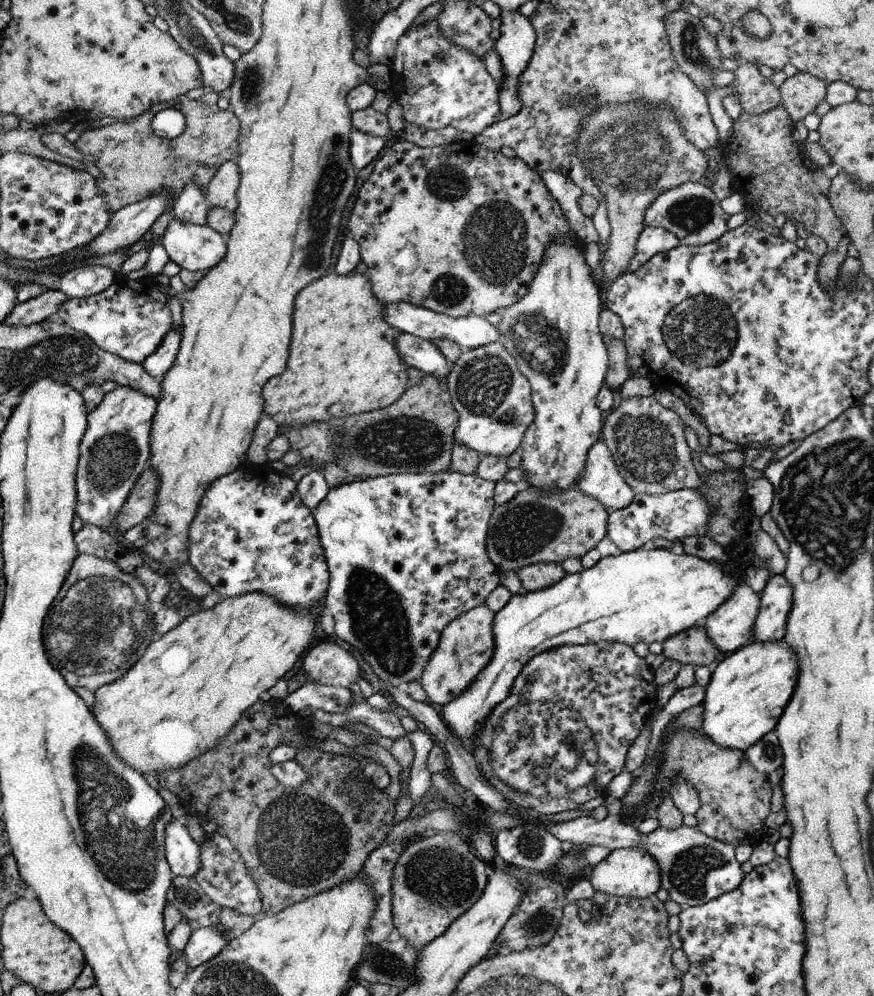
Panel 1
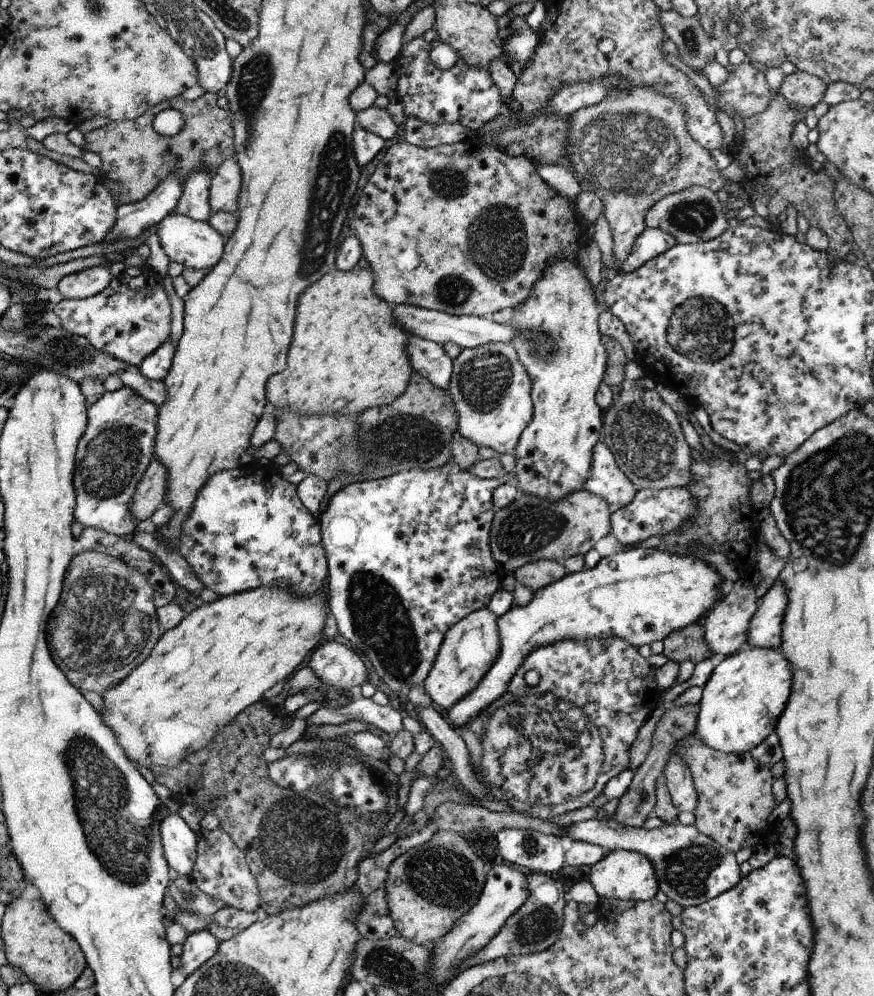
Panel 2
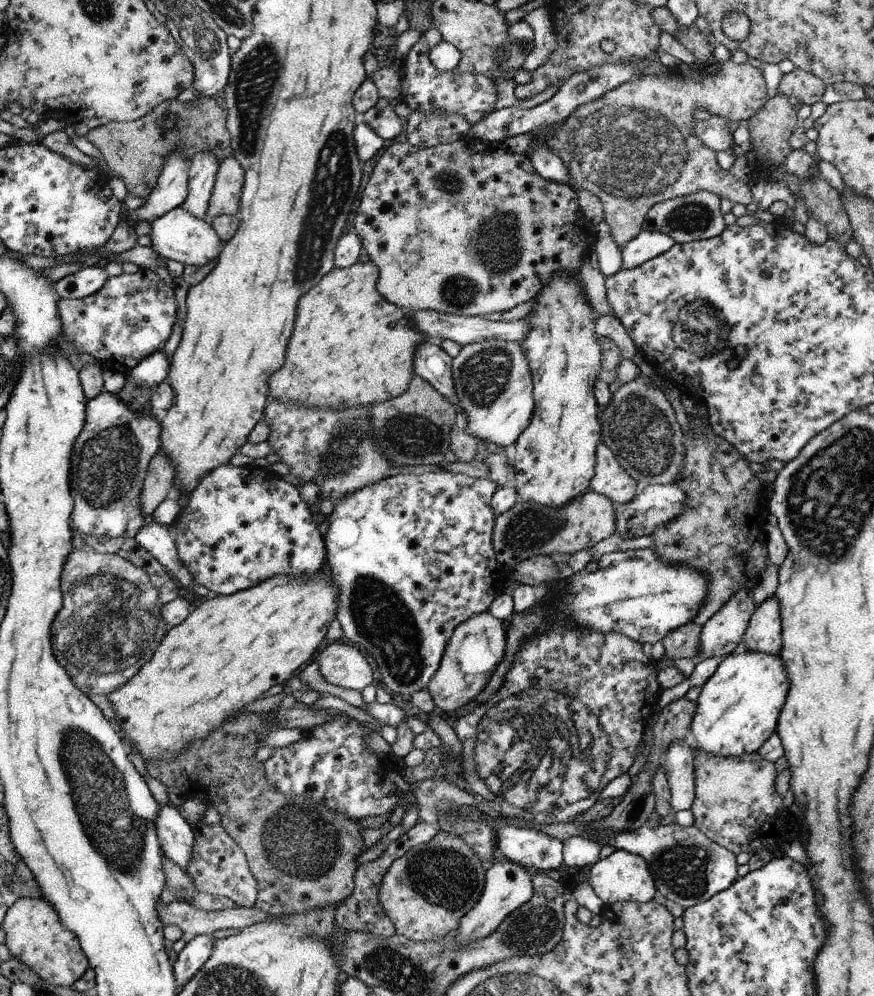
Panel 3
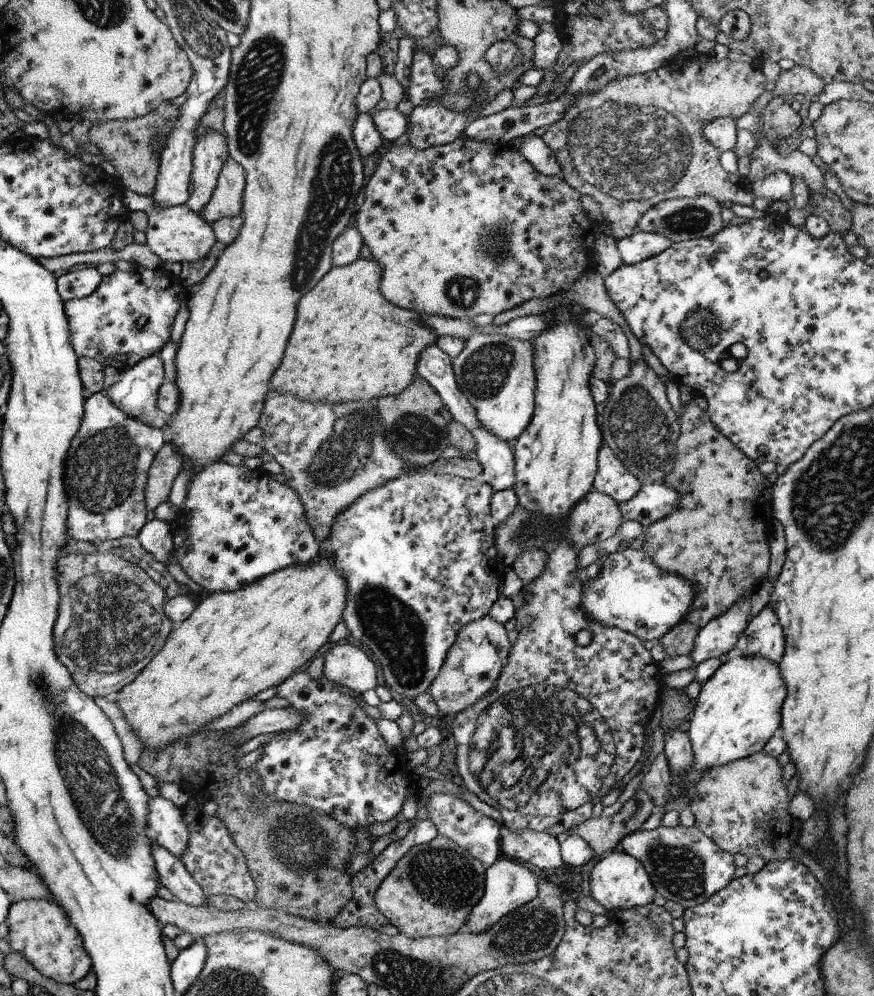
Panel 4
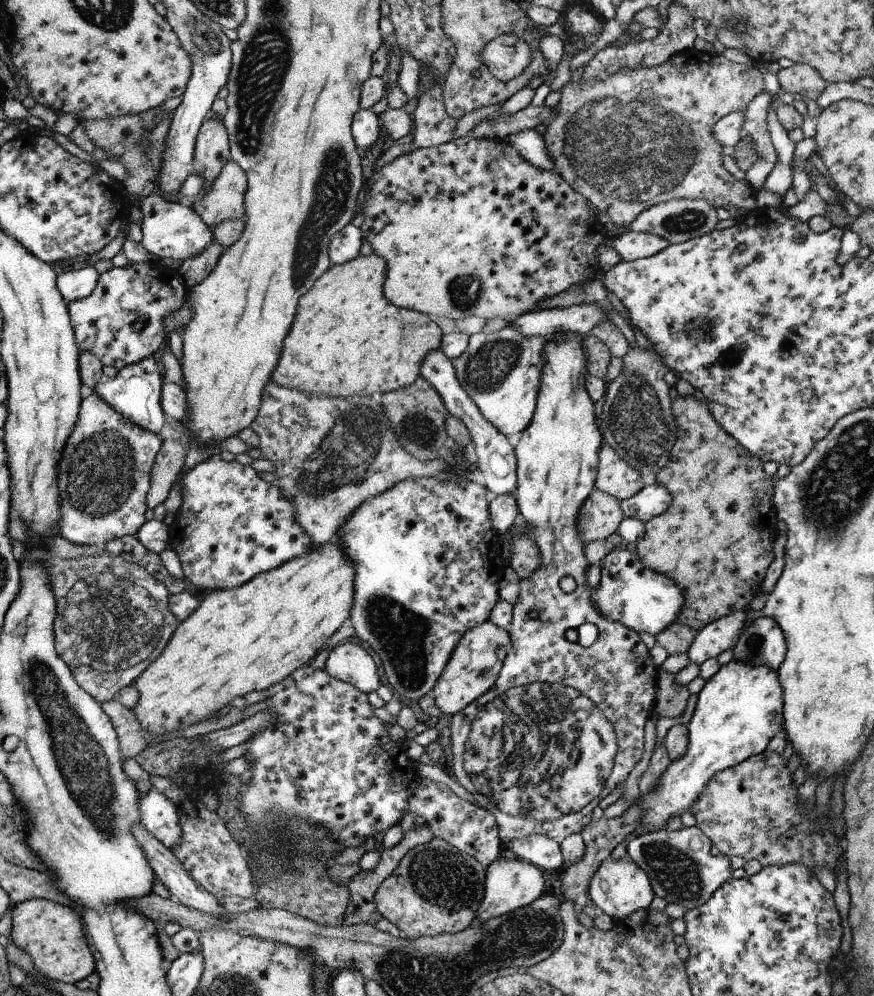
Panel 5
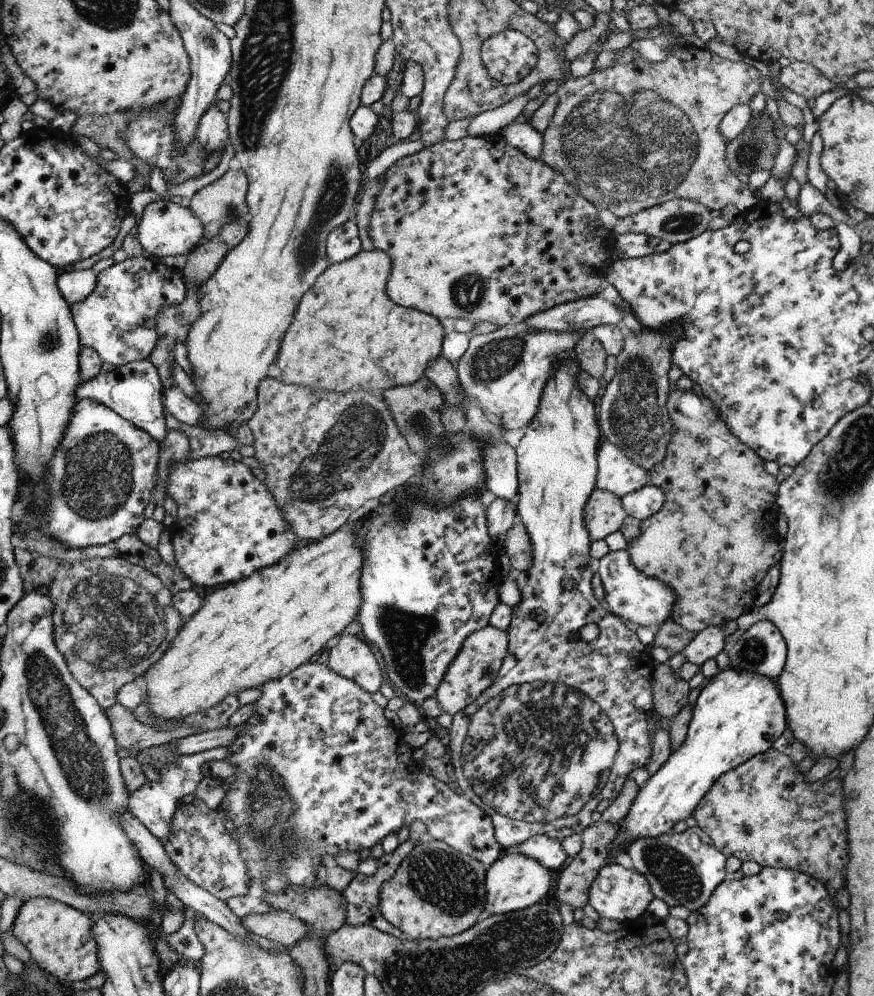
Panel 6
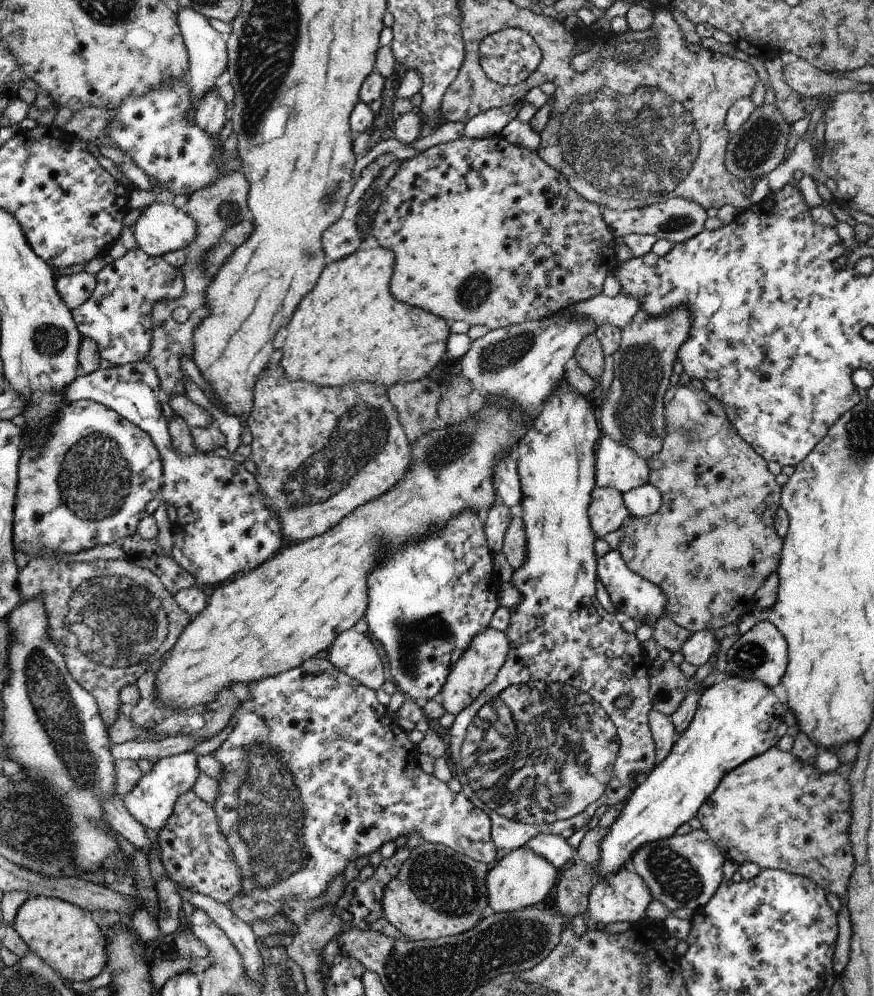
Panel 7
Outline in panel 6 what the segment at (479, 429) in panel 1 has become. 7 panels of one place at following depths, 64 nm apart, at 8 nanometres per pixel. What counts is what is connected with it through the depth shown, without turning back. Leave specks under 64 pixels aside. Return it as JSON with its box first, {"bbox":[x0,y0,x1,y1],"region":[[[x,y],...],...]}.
{"bbox":[455,322,582,431],"region":[[[526,322],[500,327],[495,332],[475,335],[469,340],[469,347],[455,364],[460,386],[468,397],[476,398],[484,414],[493,419],[504,431],[522,428],[536,416],[544,386],[554,374],[562,356],[574,352],[574,346],[582,333],[550,332],[530,328]]]}

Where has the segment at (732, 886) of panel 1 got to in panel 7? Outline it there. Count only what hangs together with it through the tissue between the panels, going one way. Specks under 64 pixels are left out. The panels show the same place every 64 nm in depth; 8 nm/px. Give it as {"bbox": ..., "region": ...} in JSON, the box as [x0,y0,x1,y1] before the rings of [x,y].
{"bbox":[631,829,724,912],"region":[[[692,829],[685,835],[672,834],[668,838],[648,842],[632,854],[631,860],[635,872],[648,884],[652,898],[662,902],[670,912],[677,908],[691,911],[702,908],[724,878],[724,857],[702,829]]]}

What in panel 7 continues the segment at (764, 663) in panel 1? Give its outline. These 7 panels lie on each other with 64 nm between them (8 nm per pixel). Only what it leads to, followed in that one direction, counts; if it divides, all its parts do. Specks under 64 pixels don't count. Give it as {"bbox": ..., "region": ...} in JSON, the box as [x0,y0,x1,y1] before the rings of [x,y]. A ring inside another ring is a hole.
{"bbox":[596,675,792,876],"region":[[[727,675],[724,681],[704,689],[698,700],[698,710],[686,728],[686,732],[678,735],[670,754],[647,774],[648,777],[642,784],[637,785],[632,791],[625,802],[626,806],[614,823],[609,826],[608,834],[604,836],[602,846],[600,846],[600,860],[598,860],[596,874],[599,876],[616,874],[620,868],[624,868],[626,860],[632,858],[632,854],[640,846],[672,836],[678,830],[678,826],[696,817],[698,808],[708,800],[708,796],[716,790],[716,786],[720,784],[720,780],[728,771],[734,770],[749,758],[754,758],[772,746],[776,746],[787,732],[792,731],[784,721],[785,707],[772,688],[762,684],[760,680],[746,680],[740,676]],[[760,723],[768,723],[769,730],[761,731],[758,728]]]}

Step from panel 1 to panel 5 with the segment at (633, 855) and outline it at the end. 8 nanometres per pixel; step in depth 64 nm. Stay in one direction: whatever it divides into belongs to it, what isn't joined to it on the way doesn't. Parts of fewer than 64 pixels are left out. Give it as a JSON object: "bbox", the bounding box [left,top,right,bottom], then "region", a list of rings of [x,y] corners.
{"bbox":[588,858,654,920],"region":[[[606,858],[598,870],[594,872],[590,880],[588,895],[594,906],[604,914],[610,915],[617,920],[634,914],[636,910],[648,908],[654,900],[654,890],[650,884],[648,875],[634,861]]]}

